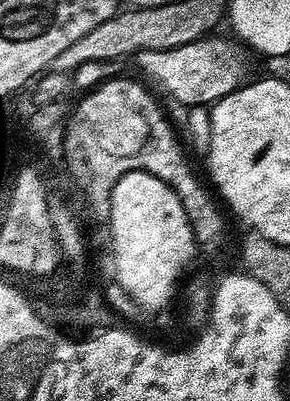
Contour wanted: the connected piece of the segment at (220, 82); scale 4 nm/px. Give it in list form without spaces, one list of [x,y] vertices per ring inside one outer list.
[[[210,35],[167,51],[143,51],[136,54],[135,62],[137,61],[138,67],[151,80],[158,81],[179,104],[183,105],[182,107],[209,107],[214,101],[240,89],[250,76],[248,75],[250,54],[246,46],[236,40],[228,41],[225,37],[217,36]]]

